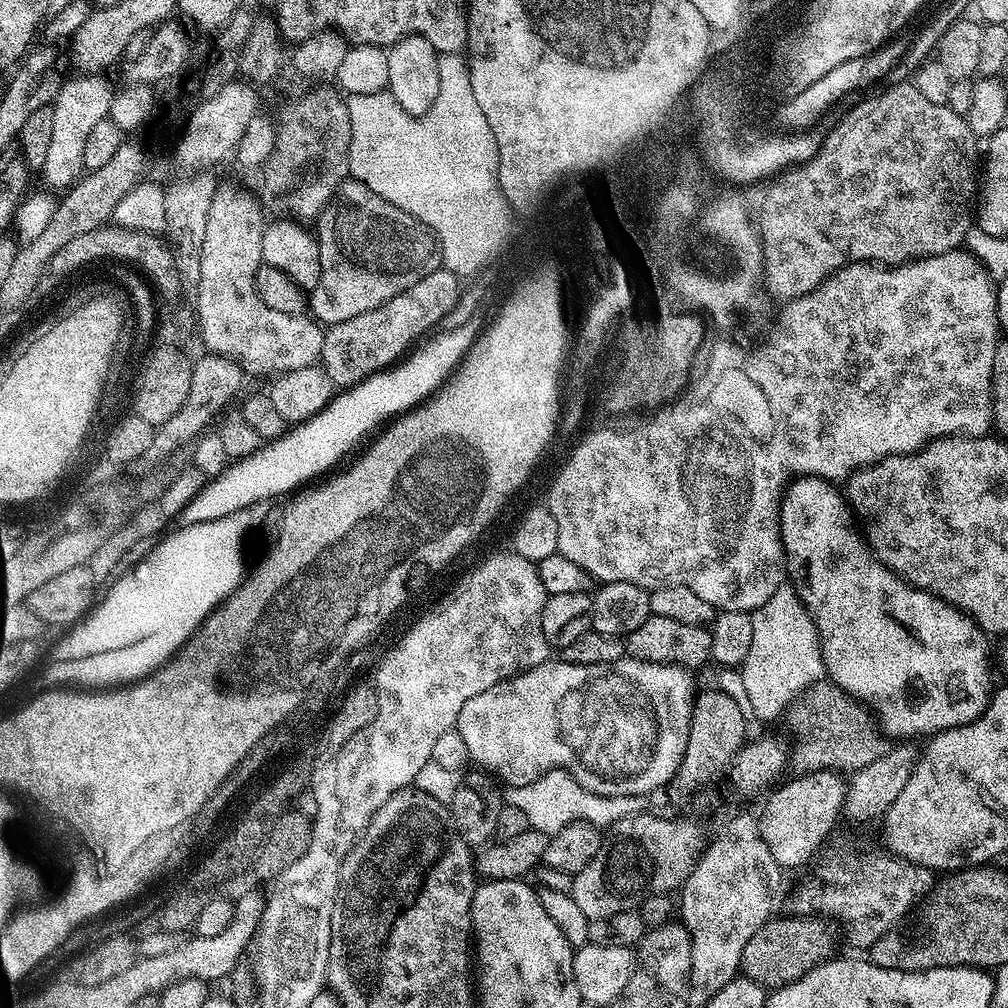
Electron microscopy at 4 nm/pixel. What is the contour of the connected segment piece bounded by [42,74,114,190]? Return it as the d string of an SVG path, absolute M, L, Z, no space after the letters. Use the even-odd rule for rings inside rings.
M80 74L77 80L65 79L56 101L50 105L54 110L54 127L50 129L50 151L42 175L49 189L67 190L80 179L85 171L82 162L82 150L86 147L86 138L91 134L96 123L108 119L110 102L114 88L108 85L107 75Z

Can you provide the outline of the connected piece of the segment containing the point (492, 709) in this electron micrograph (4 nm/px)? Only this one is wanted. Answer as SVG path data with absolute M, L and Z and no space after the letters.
M630 655L598 666L578 666L559 658L549 658L545 664L534 666L525 672L519 672L518 675L512 676L508 680L498 682L498 686L490 686L490 690L485 690L483 694L470 698L470 702L466 702L466 706L462 706L462 714L454 717L454 728L460 732L462 739L466 742L466 750L471 763L479 766L485 773L491 774L497 781L505 780L505 785L514 788L526 786L547 772L553 772L554 767L551 764L568 764L564 771L569 772L582 787L590 790L596 796L644 798L647 797L647 792L652 792L655 788L662 787L663 784L671 785L678 766L684 761L686 740L690 734L690 722L692 721L692 701L694 699L692 676L693 673L689 669L678 664L642 662Z

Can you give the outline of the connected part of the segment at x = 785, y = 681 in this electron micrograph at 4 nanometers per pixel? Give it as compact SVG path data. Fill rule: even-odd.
M781 586L764 607L756 609L752 621L754 639L750 642L750 654L739 665L738 671L721 671L724 673L718 686L730 694L738 706L750 709L751 715L753 712L760 720L774 720L785 713L796 696L811 684L825 679L820 639L810 614L788 586ZM736 672L740 672L740 676Z

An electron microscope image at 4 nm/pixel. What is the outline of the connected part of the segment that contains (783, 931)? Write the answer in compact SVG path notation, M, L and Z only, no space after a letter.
M784 915L768 920L742 950L742 976L760 984L765 990L775 990L802 978L802 974L833 955L832 932L823 924L823 919L820 921L811 920L808 916Z

